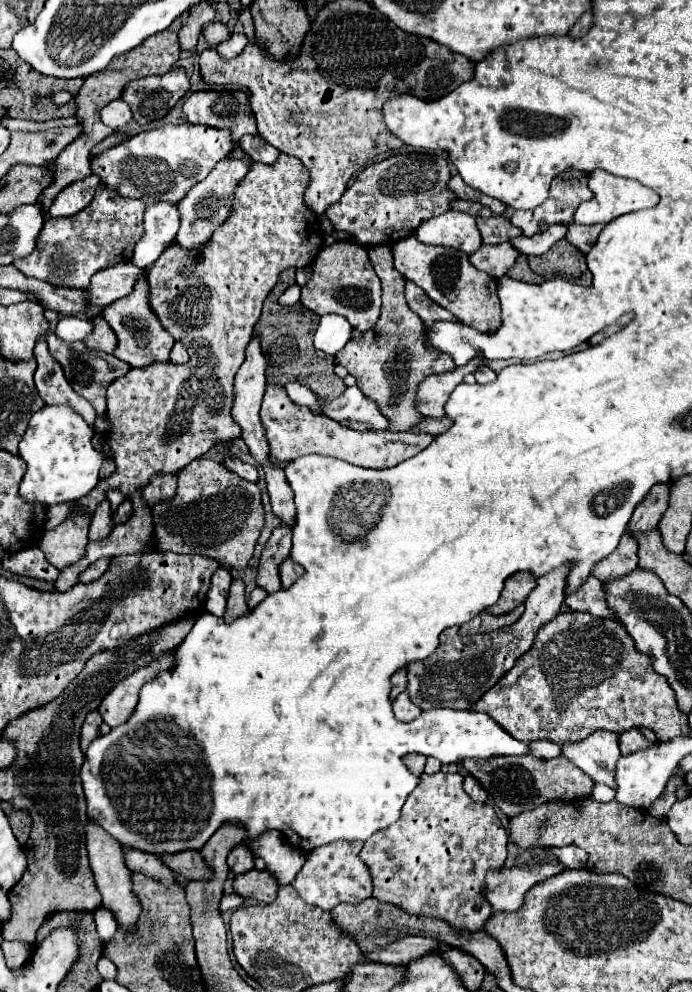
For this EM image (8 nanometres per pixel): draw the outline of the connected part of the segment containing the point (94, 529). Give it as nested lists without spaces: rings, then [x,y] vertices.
[[[105,499],[101,501],[101,505],[95,509],[95,515],[91,519],[91,527],[89,527],[89,539],[91,541],[99,541],[109,537],[109,533],[113,531],[113,521],[111,521],[111,503]]]

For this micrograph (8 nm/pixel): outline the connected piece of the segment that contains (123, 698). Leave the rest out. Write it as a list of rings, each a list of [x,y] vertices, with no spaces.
[[[165,653],[151,665],[137,669],[131,677],[125,677],[121,683],[117,683],[113,687],[113,691],[99,705],[99,713],[101,713],[103,721],[109,727],[117,727],[117,725],[125,723],[137,705],[141,685],[147,683],[151,677],[157,677],[159,671],[171,669],[171,667],[173,667],[173,655]]]

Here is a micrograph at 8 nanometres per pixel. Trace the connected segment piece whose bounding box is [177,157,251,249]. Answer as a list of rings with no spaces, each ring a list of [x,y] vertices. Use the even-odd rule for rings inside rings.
[[[225,159],[225,161],[219,161],[213,171],[203,179],[199,181],[197,185],[191,187],[191,191],[179,201],[179,213],[181,213],[181,229],[177,233],[177,243],[185,249],[191,249],[191,247],[199,247],[203,245],[205,241],[209,241],[209,237],[213,235],[213,231],[229,217],[229,211],[231,211],[231,197],[233,197],[233,191],[237,187],[237,183],[247,175],[249,171],[249,161],[247,159]]]

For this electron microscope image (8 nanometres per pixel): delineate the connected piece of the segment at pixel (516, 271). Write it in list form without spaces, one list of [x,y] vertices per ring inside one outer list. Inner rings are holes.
[[[519,255],[519,263],[515,263],[509,273],[507,273],[511,279],[519,279],[519,281],[525,281],[525,283],[543,283],[545,277],[533,273],[527,265],[527,257],[525,255]]]

